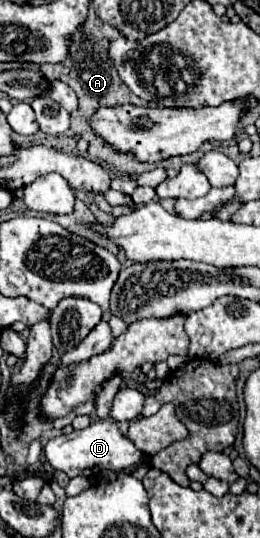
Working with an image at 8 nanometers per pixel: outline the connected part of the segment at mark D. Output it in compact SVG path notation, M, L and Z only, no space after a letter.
M110 418L94 420L84 430L74 430L72 434L62 434L48 440L48 444L44 446L44 454L54 470L66 472L70 478L90 478L100 474L102 470L124 470L138 464L144 458L144 454L118 430L118 424Z

